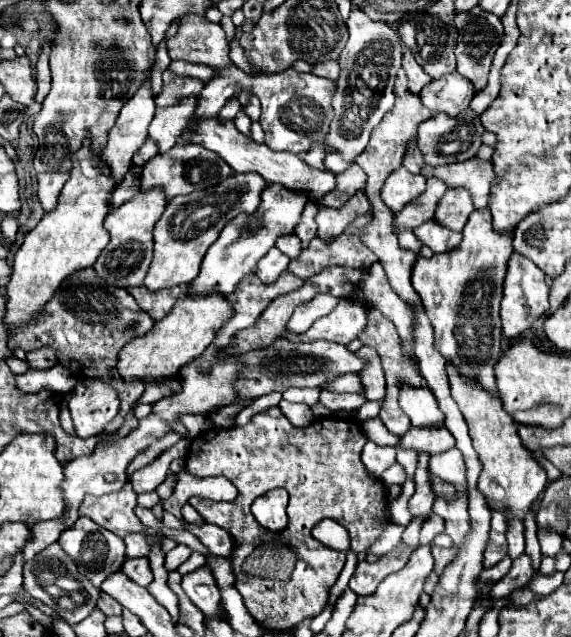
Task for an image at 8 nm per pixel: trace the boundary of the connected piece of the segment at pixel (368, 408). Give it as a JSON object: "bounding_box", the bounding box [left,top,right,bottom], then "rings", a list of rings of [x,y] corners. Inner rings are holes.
{"bounding_box":[356,401,382,423],"rings":[[[366,401],[360,409],[358,409],[358,413],[356,413],[356,419],[362,423],[362,421],[374,418],[378,416],[380,409],[382,407],[382,401],[380,402],[371,402]]]}

